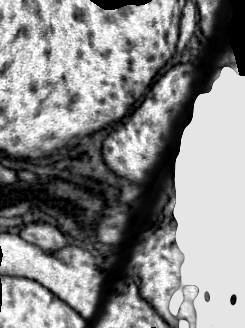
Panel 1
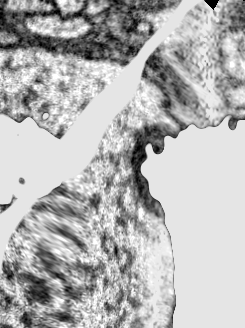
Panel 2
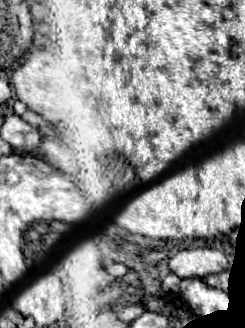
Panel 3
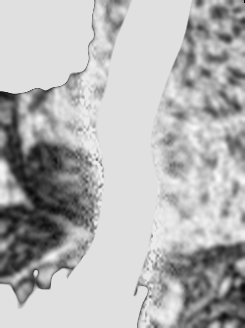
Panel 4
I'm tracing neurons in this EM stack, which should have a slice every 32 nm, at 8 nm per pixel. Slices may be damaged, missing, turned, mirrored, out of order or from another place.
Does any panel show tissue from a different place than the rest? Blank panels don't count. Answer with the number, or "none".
1

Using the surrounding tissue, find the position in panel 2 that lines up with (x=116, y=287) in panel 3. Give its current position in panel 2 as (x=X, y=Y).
(x=148, y=9)

